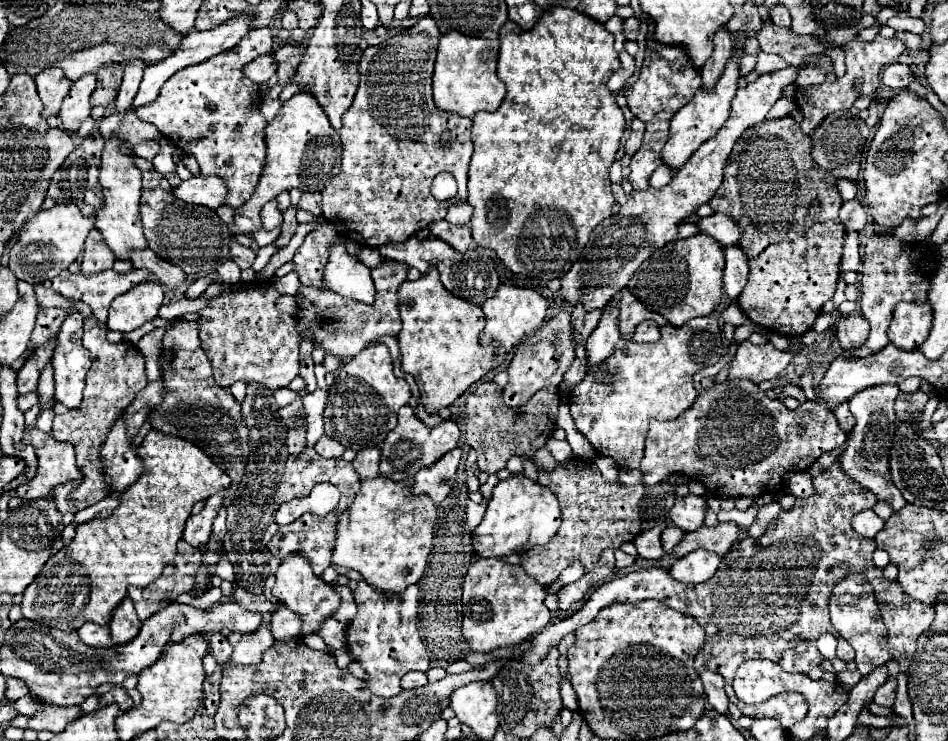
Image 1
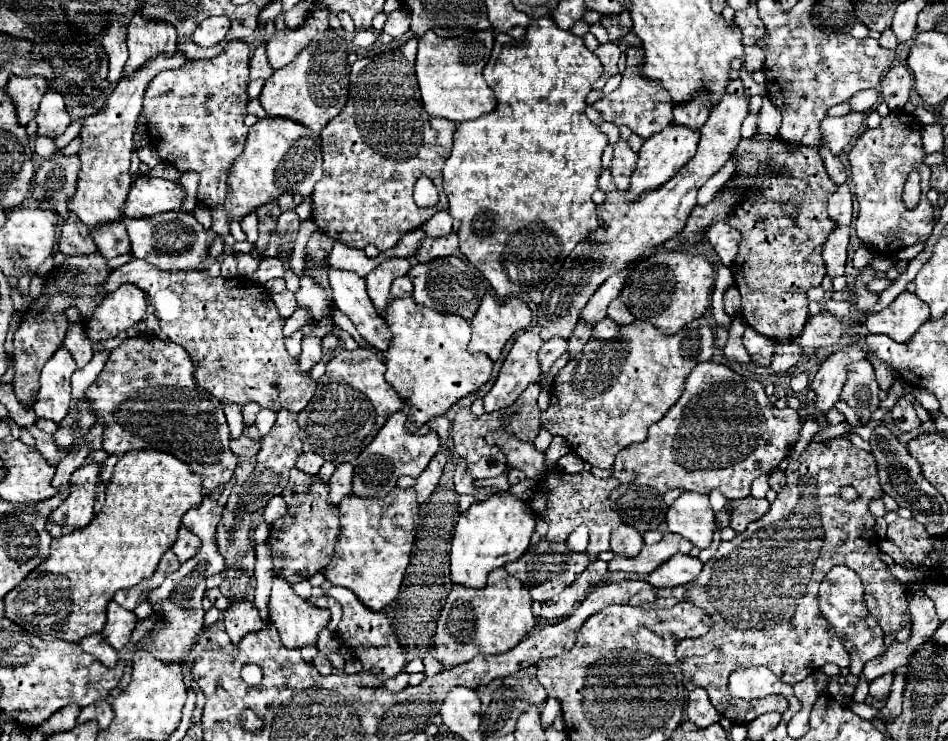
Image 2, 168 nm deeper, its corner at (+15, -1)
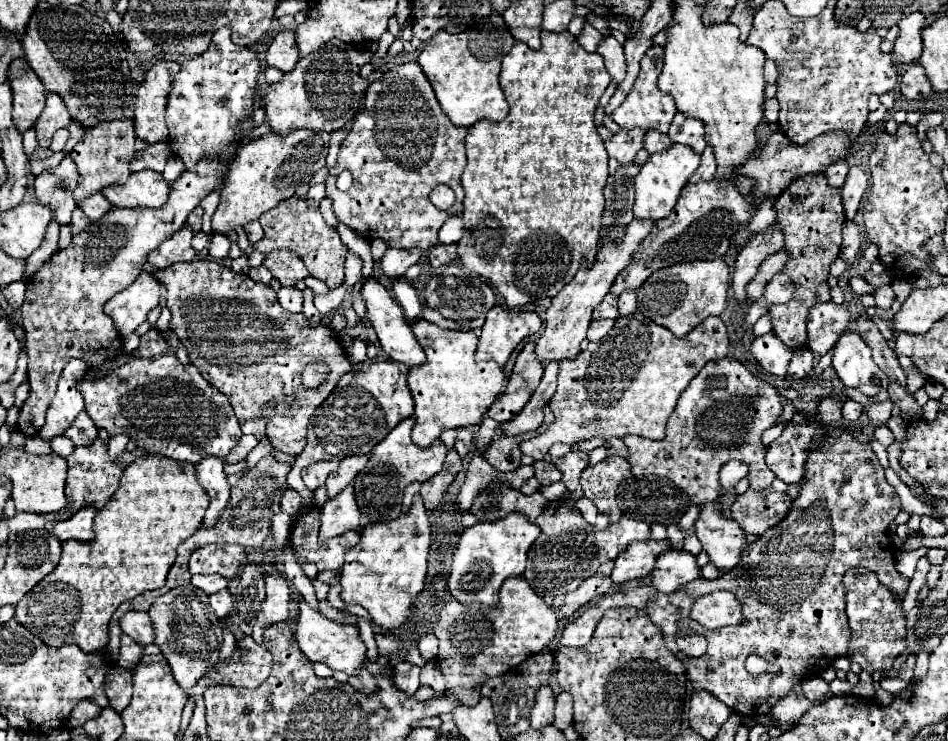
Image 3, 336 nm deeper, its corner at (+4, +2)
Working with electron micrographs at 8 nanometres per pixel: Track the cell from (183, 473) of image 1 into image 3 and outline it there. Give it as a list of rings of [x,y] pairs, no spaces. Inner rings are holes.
[[[144,455],[136,459],[124,469],[118,491],[104,505],[104,509],[96,513],[94,541],[68,541],[62,545],[62,559],[58,567],[44,579],[44,585],[40,581],[40,585],[36,585],[36,589],[32,589],[32,593],[28,593],[28,597],[16,605],[16,621],[20,621],[20,625],[24,625],[32,635],[50,647],[74,643],[86,653],[104,649],[110,641],[108,623],[114,611],[124,601],[164,585],[166,575],[176,559],[176,547],[198,531],[208,509],[208,501],[210,497],[198,485],[192,465],[182,467],[178,461],[168,461],[166,457],[156,455]]]

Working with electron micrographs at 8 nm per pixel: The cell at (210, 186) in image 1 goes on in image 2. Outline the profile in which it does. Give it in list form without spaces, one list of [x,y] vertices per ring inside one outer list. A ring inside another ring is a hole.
[[[137,178],[129,190],[125,204],[125,216],[145,218],[167,210],[181,210],[187,190],[171,180],[163,178]]]

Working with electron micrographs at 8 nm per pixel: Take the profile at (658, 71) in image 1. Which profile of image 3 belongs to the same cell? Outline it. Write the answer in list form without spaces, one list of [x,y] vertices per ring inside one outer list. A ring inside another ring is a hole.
[[[653,46],[645,53],[641,60],[641,70],[632,91],[628,93],[626,101],[610,115],[614,123],[618,123],[624,129],[644,127],[644,129],[656,129],[660,133],[668,133],[668,127],[676,115],[676,105],[672,97],[662,93],[657,87],[657,79],[664,64],[664,50],[661,46]]]

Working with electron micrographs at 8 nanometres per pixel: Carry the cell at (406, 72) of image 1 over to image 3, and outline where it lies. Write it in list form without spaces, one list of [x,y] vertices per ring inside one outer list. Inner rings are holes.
[[[418,63],[398,65],[392,71],[384,73],[382,77],[384,77],[382,81],[370,85],[366,95],[366,107],[356,117],[350,135],[342,141],[338,161],[330,169],[330,177],[326,179],[326,195],[334,203],[334,213],[338,221],[346,223],[362,237],[366,239],[382,237],[390,247],[396,249],[418,247],[422,251],[428,251],[430,247],[438,245],[438,231],[444,225],[444,221],[452,215],[460,217],[464,209],[462,205],[464,189],[460,183],[460,175],[466,167],[466,153],[464,153],[466,129],[452,125],[452,121],[444,115]],[[342,171],[350,171],[354,179],[352,189],[348,189],[346,193],[340,193],[334,185]],[[438,183],[448,183],[448,187],[452,187],[456,193],[456,203],[448,211],[436,209],[428,199],[430,191]]]

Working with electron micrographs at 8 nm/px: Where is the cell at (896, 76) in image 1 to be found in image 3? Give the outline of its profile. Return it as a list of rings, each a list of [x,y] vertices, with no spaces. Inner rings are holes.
[[[910,65],[908,71],[902,77],[900,83],[900,91],[906,99],[914,99],[914,101],[922,101],[932,93],[932,85],[924,73],[924,67],[920,65]]]

